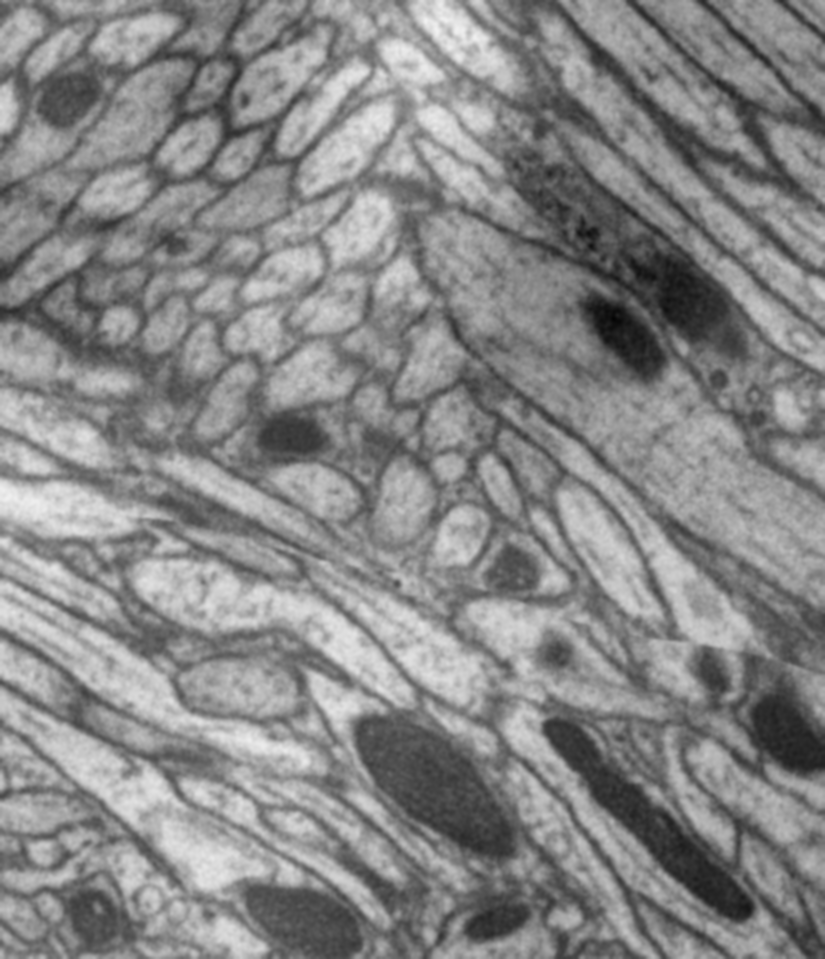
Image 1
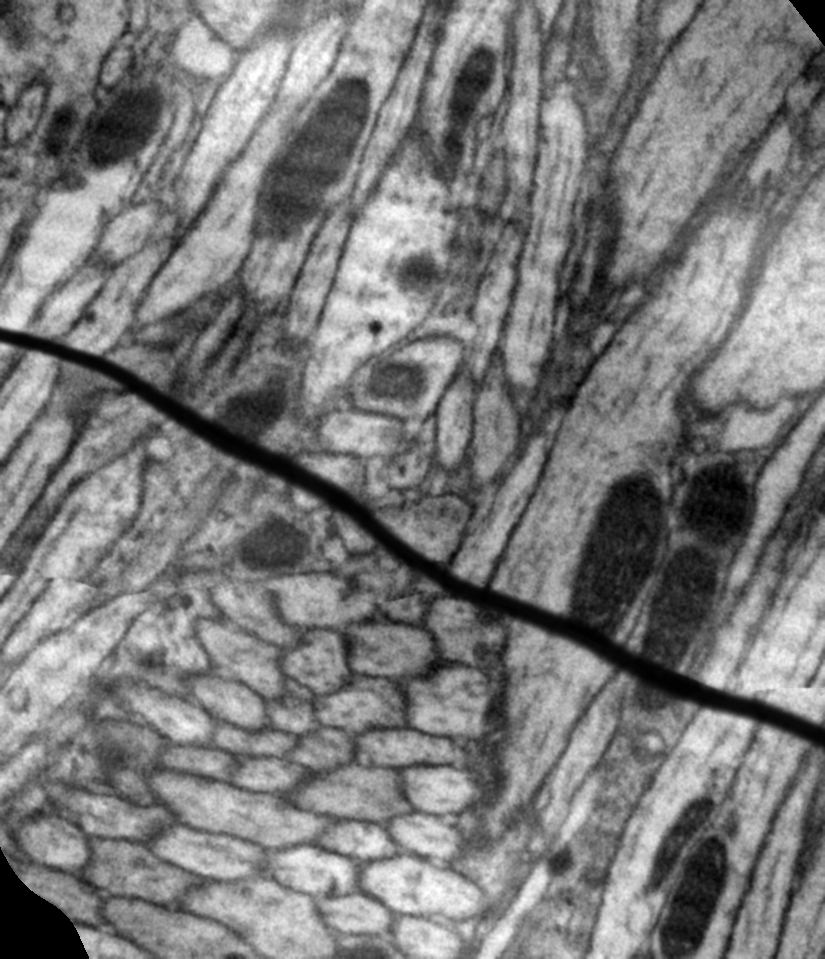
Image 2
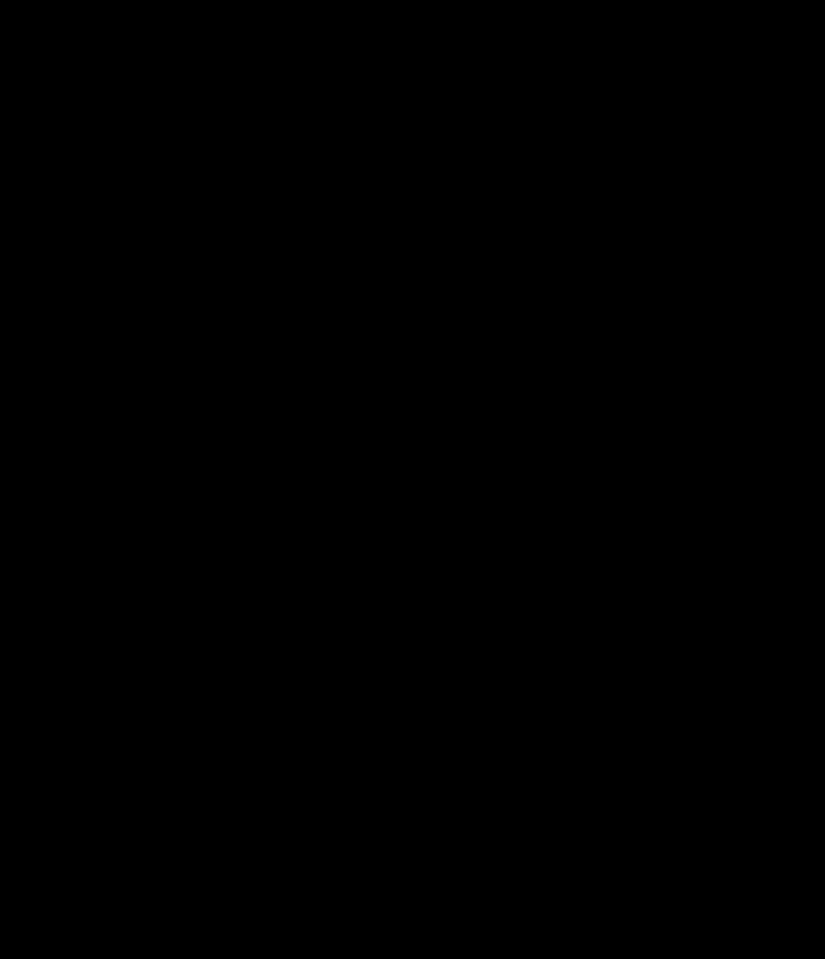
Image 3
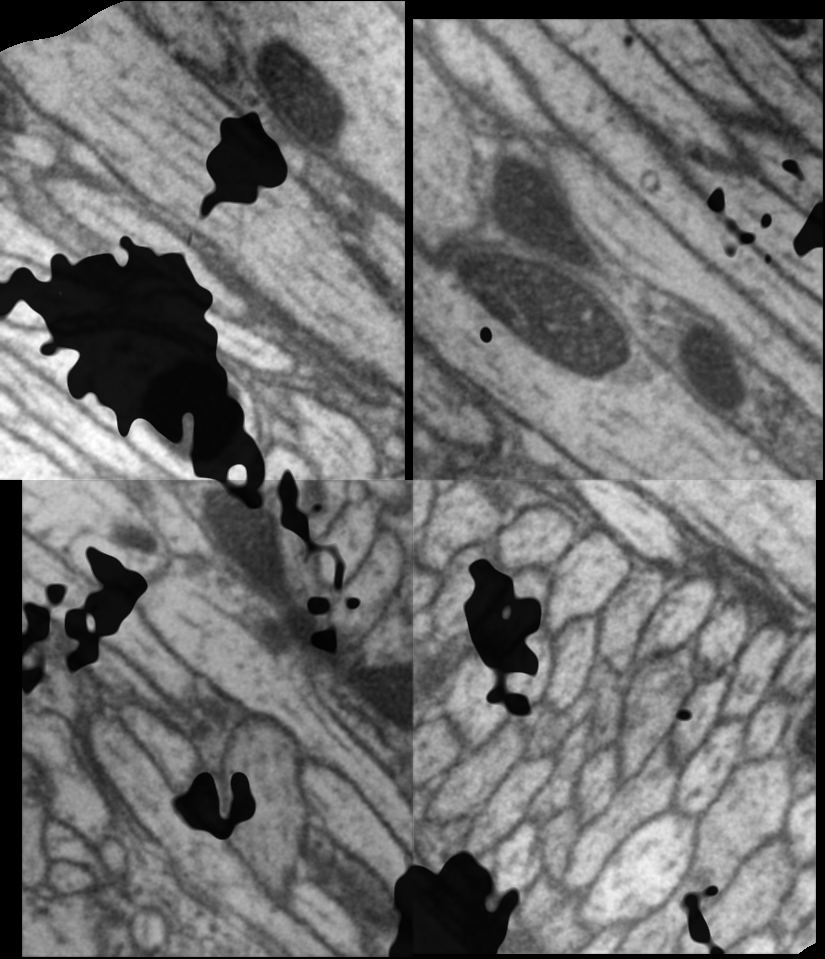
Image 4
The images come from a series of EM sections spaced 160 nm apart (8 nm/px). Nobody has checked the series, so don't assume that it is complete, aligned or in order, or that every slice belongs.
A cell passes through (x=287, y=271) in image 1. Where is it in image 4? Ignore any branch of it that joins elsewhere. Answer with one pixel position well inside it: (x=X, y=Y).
(x=575, y=649)

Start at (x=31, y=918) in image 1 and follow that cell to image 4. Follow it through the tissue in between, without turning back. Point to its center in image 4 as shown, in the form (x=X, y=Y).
(x=27, y=855)

